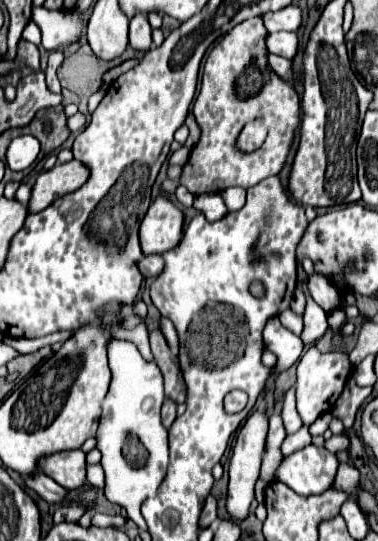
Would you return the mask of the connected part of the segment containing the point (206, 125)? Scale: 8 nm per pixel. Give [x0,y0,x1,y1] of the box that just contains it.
[161,16,301,196]

